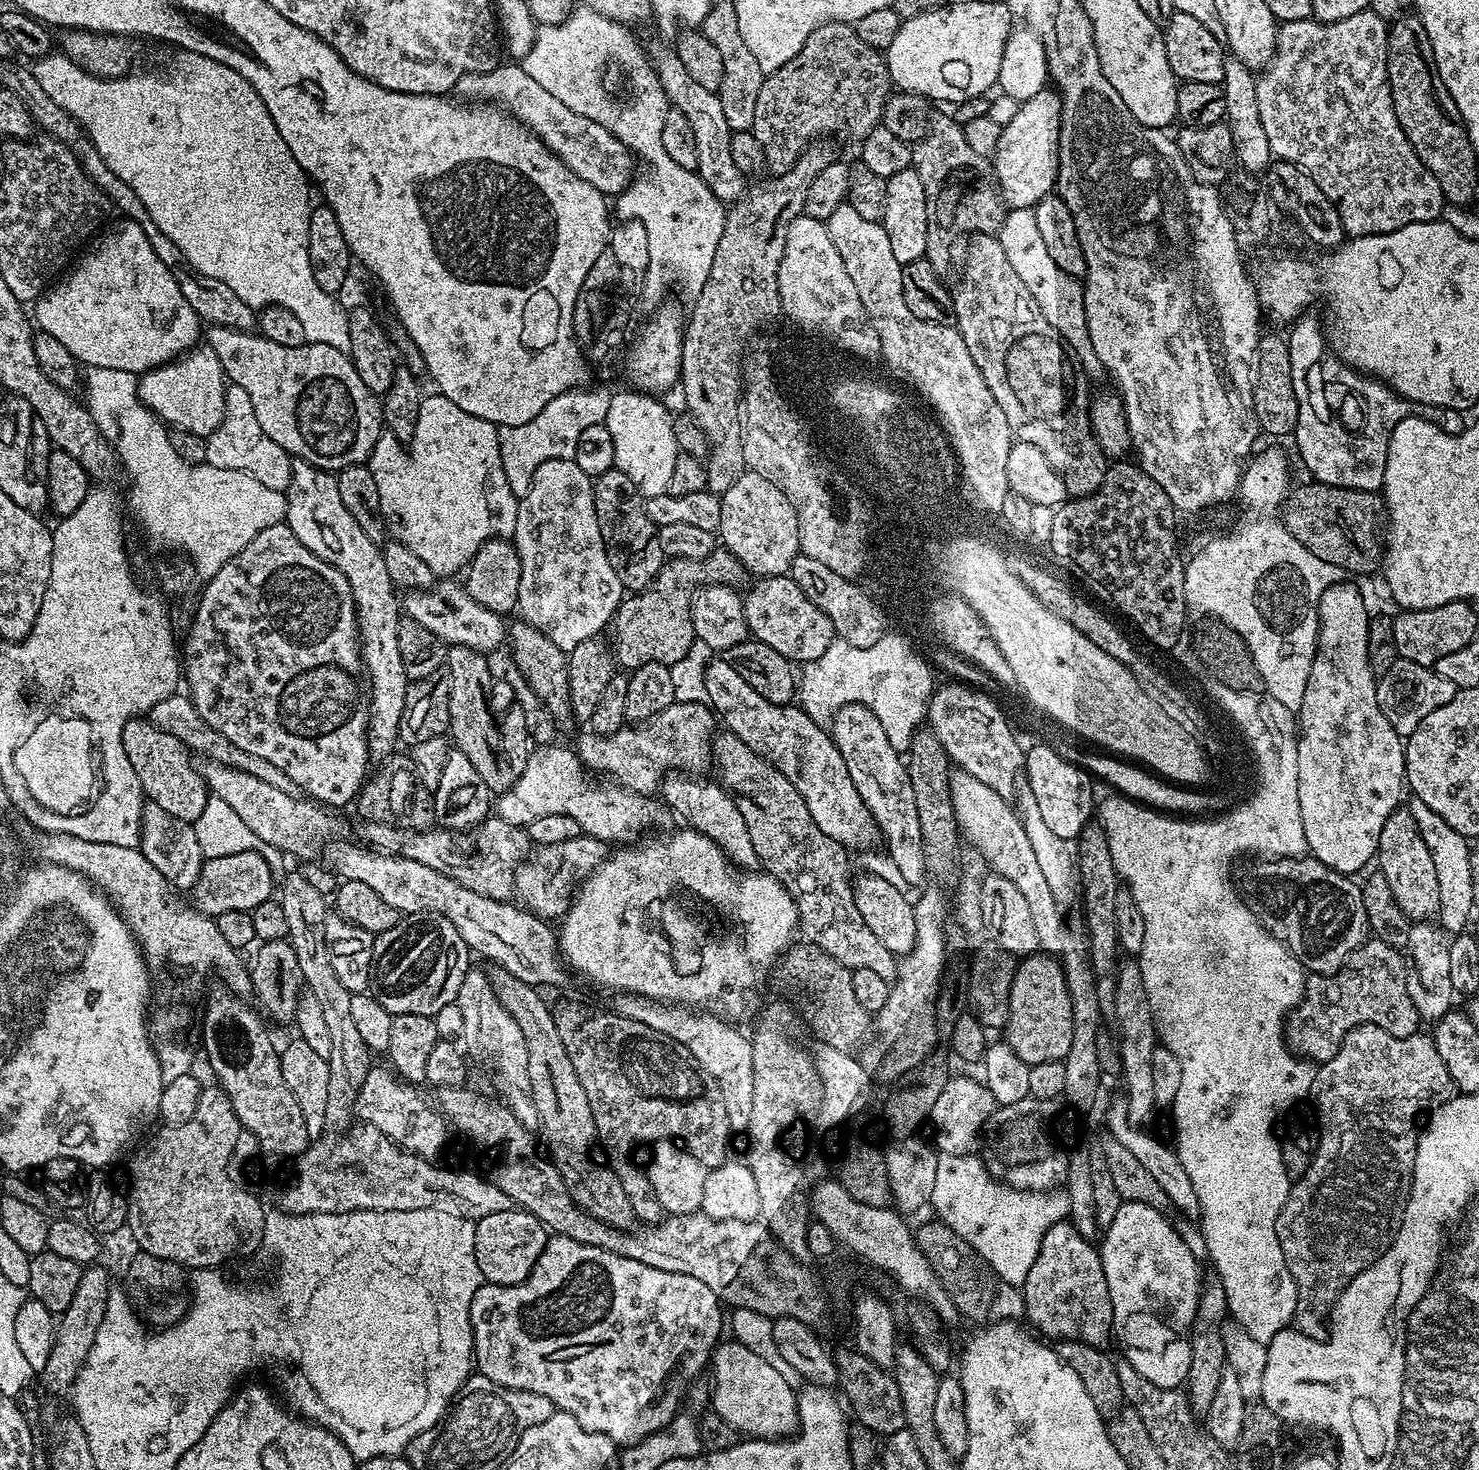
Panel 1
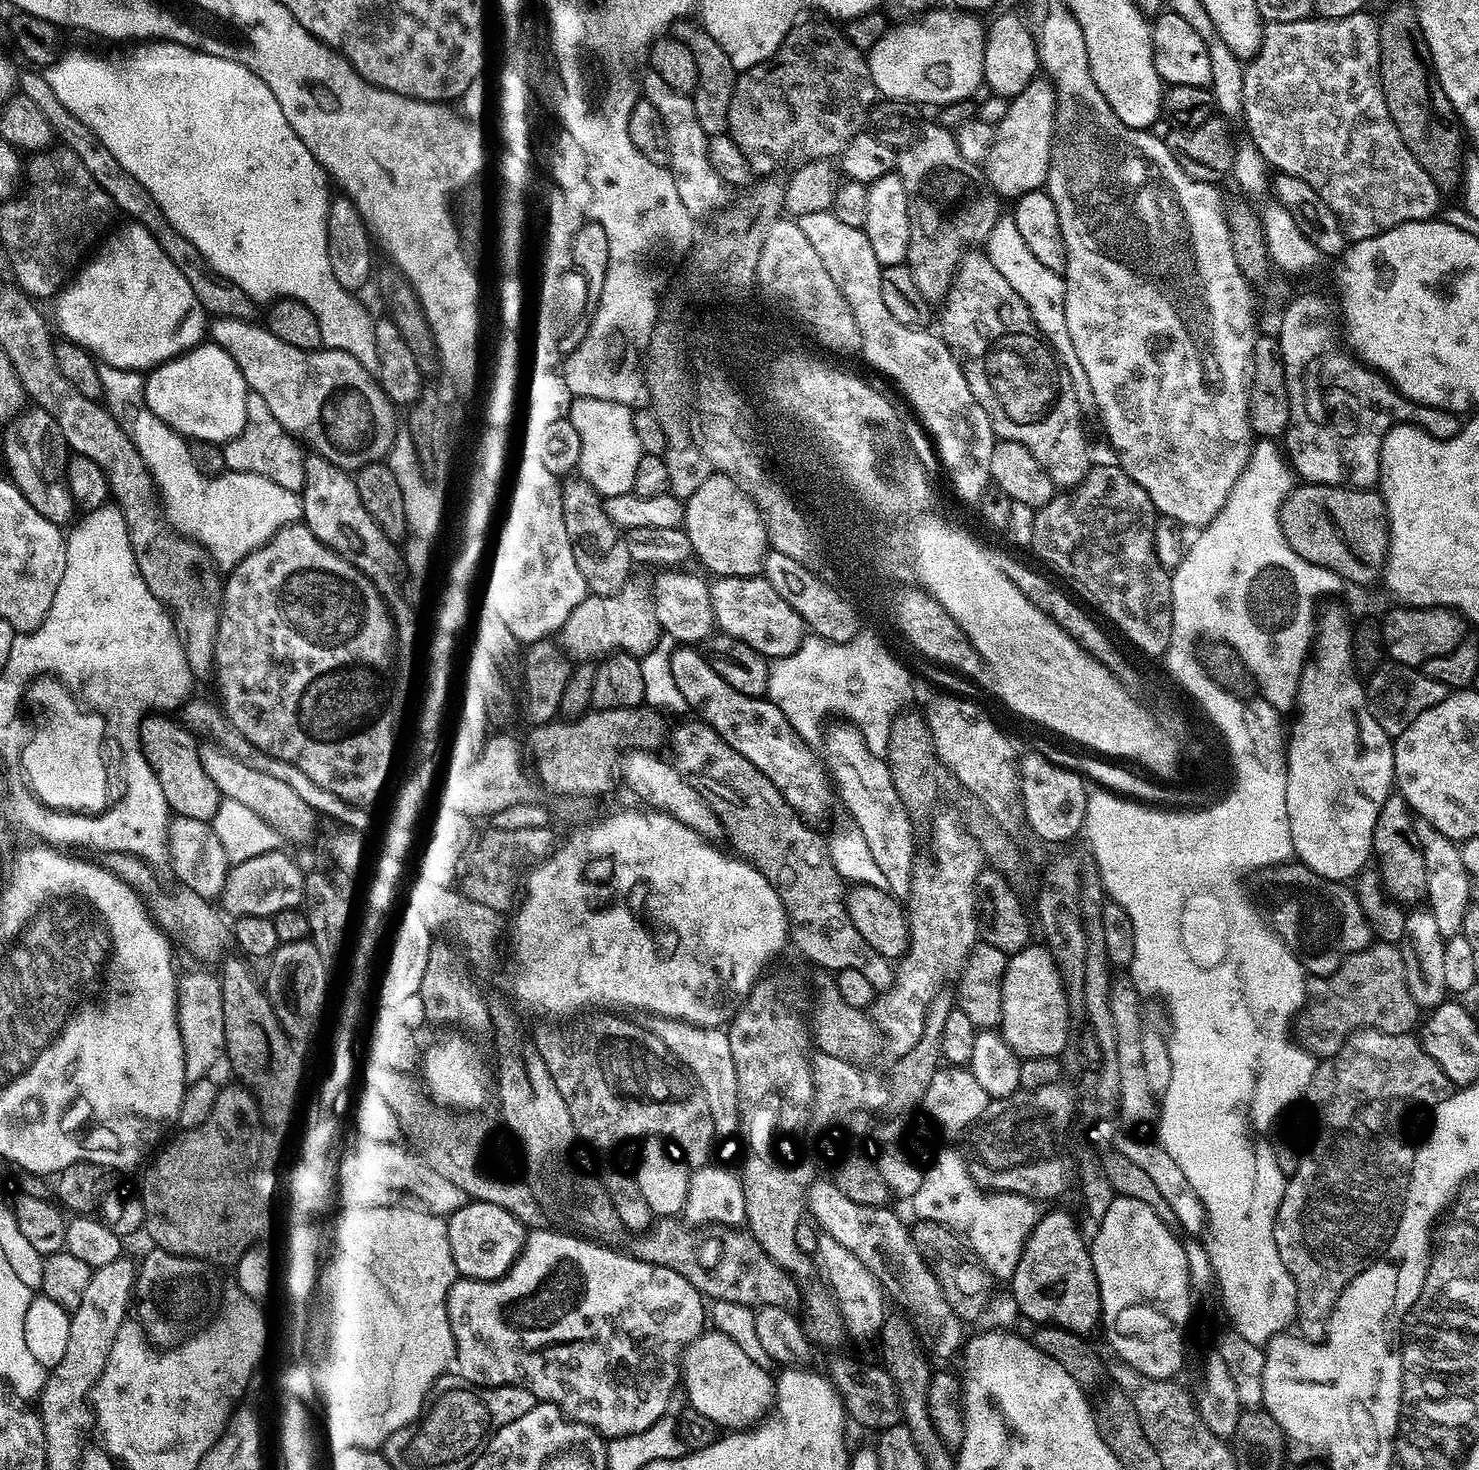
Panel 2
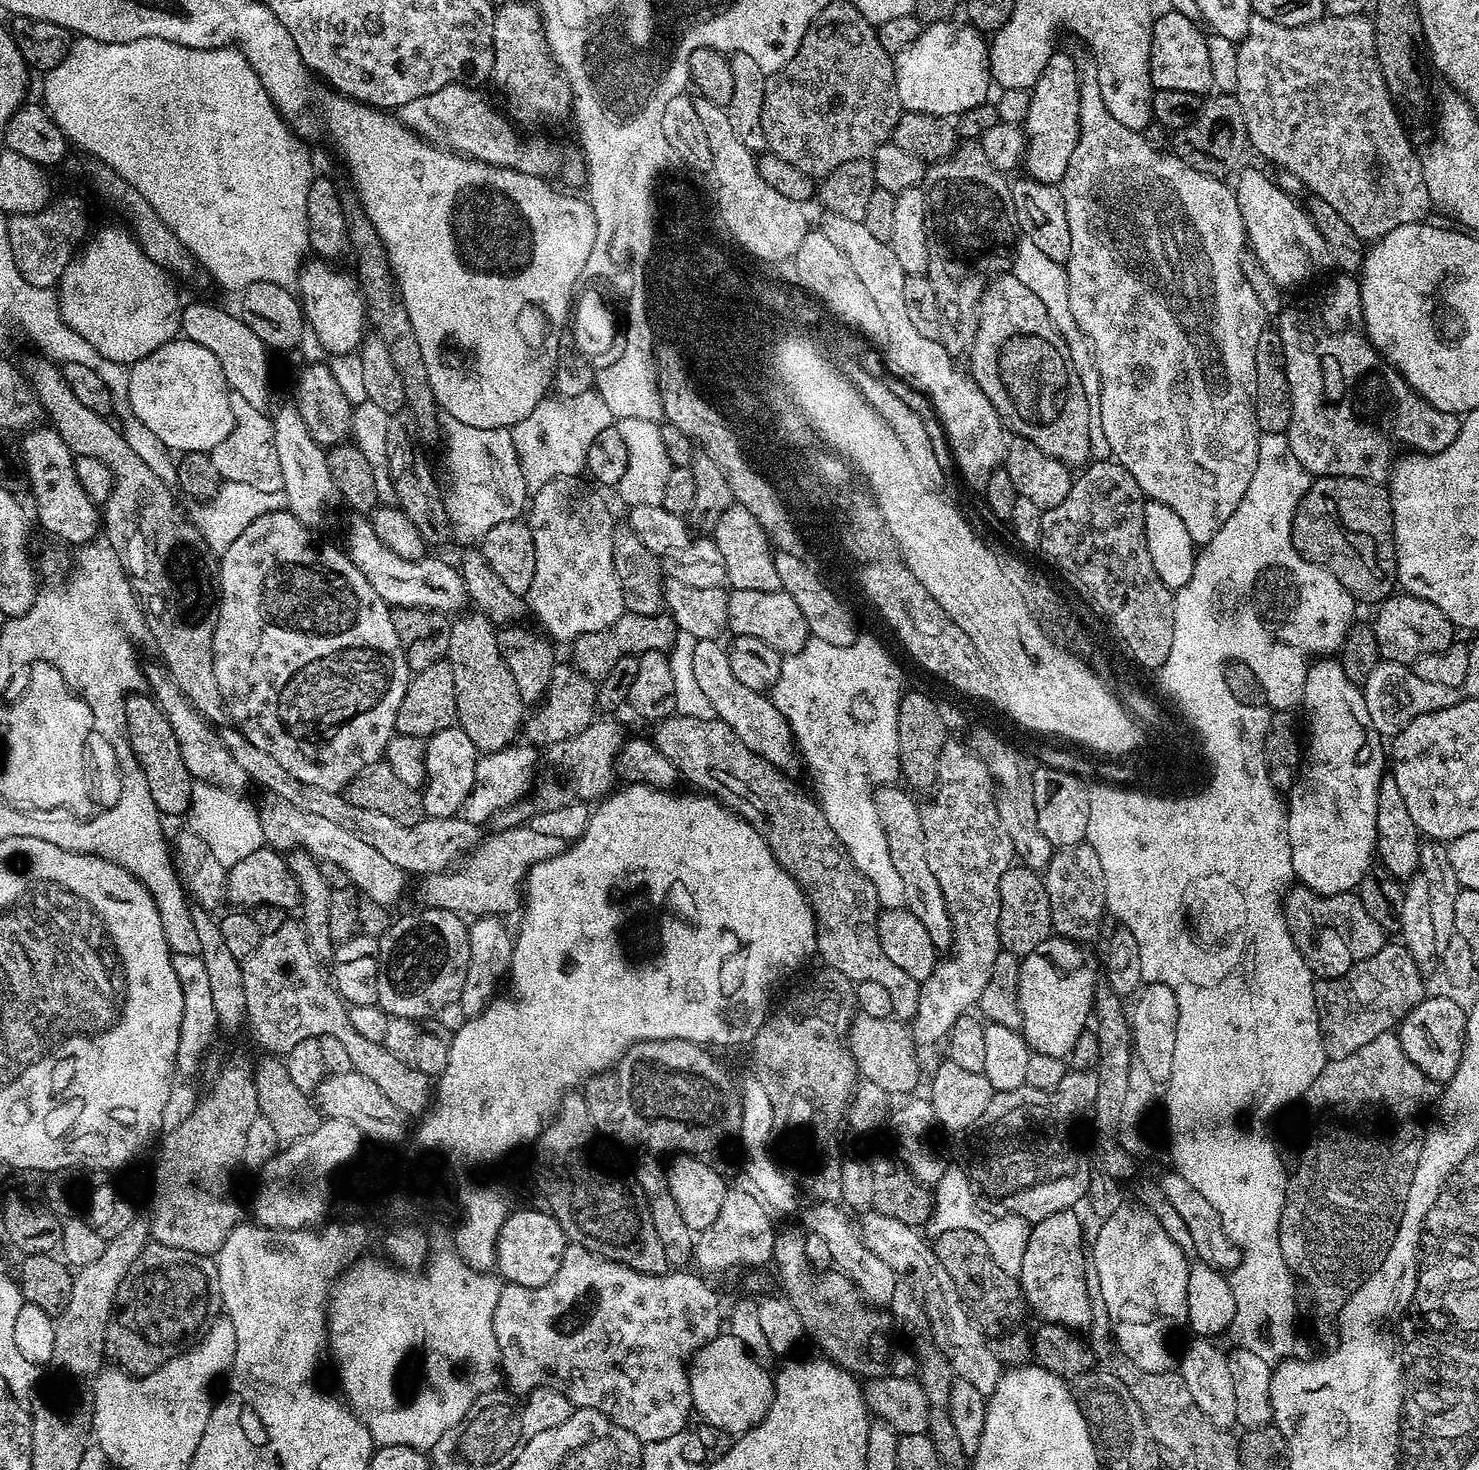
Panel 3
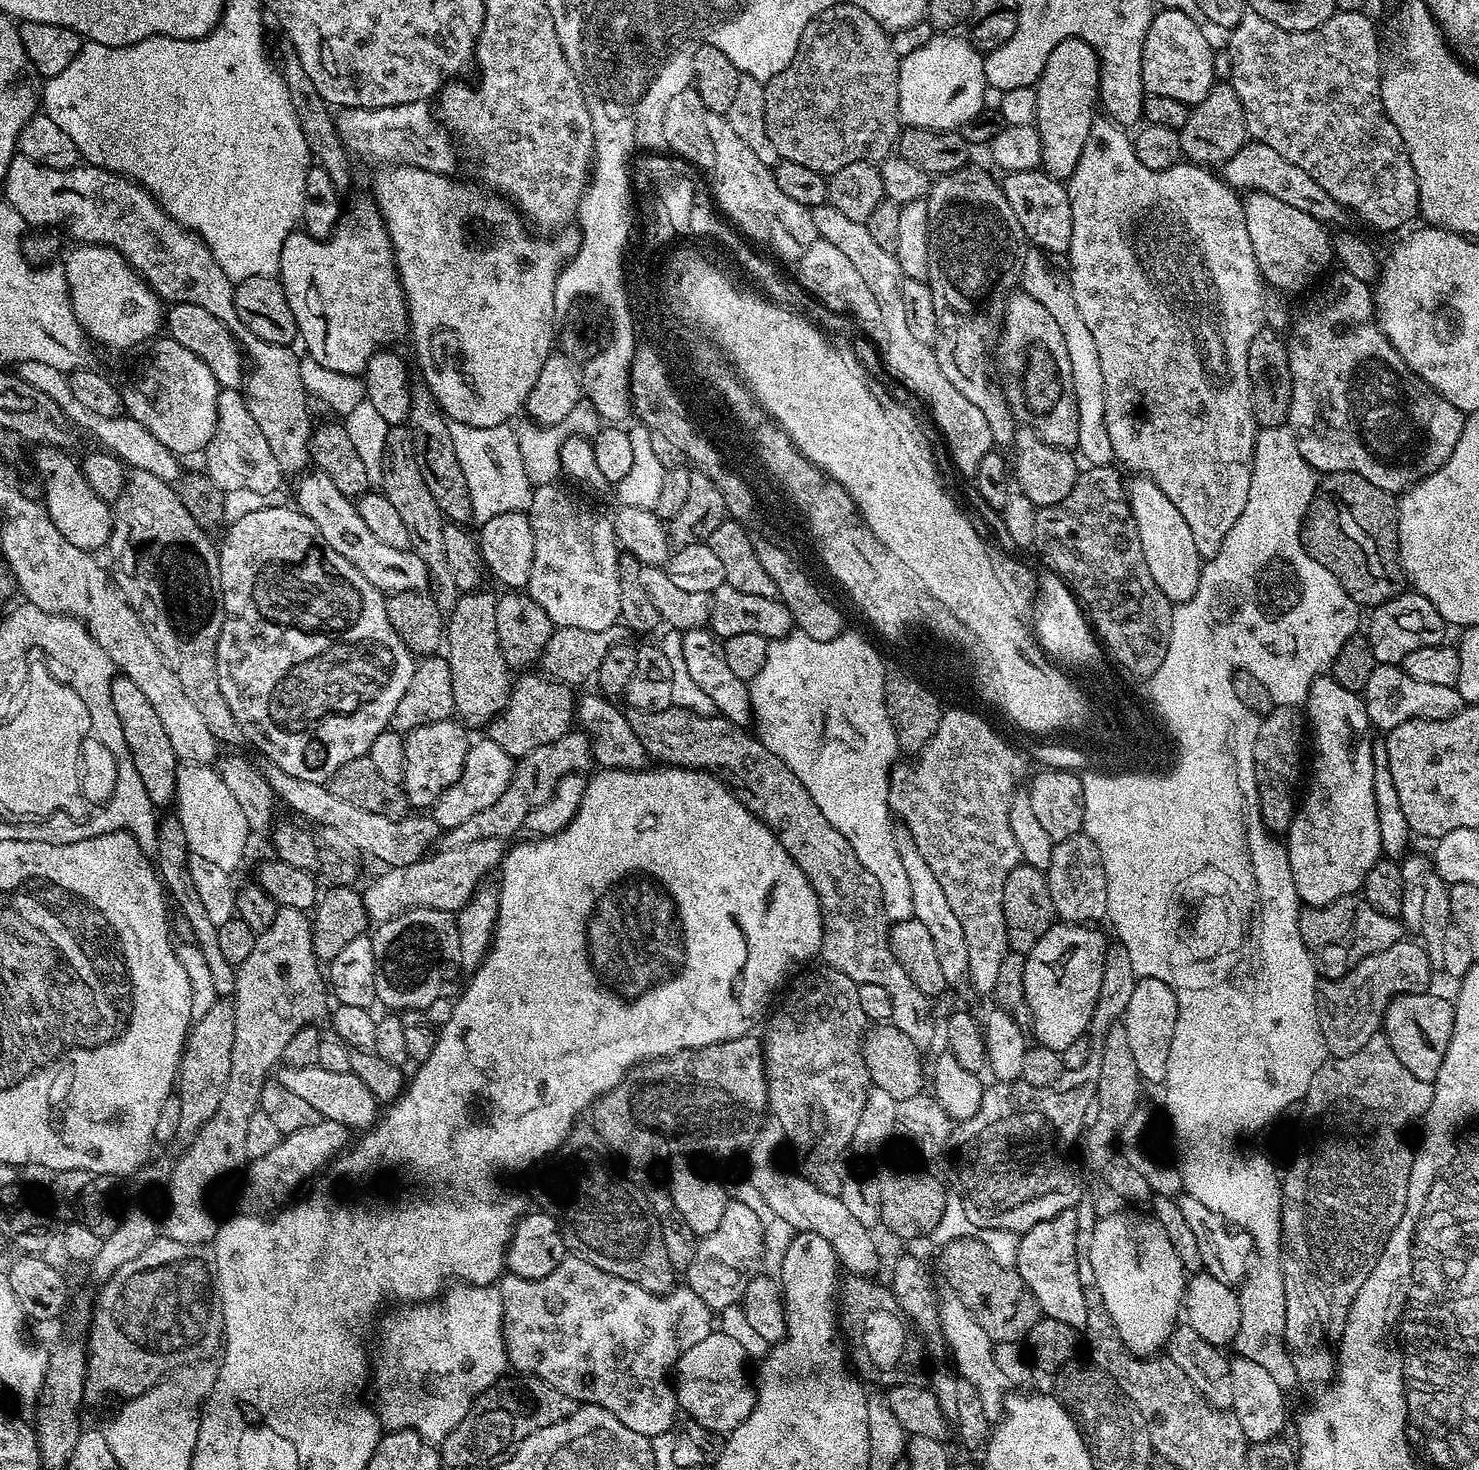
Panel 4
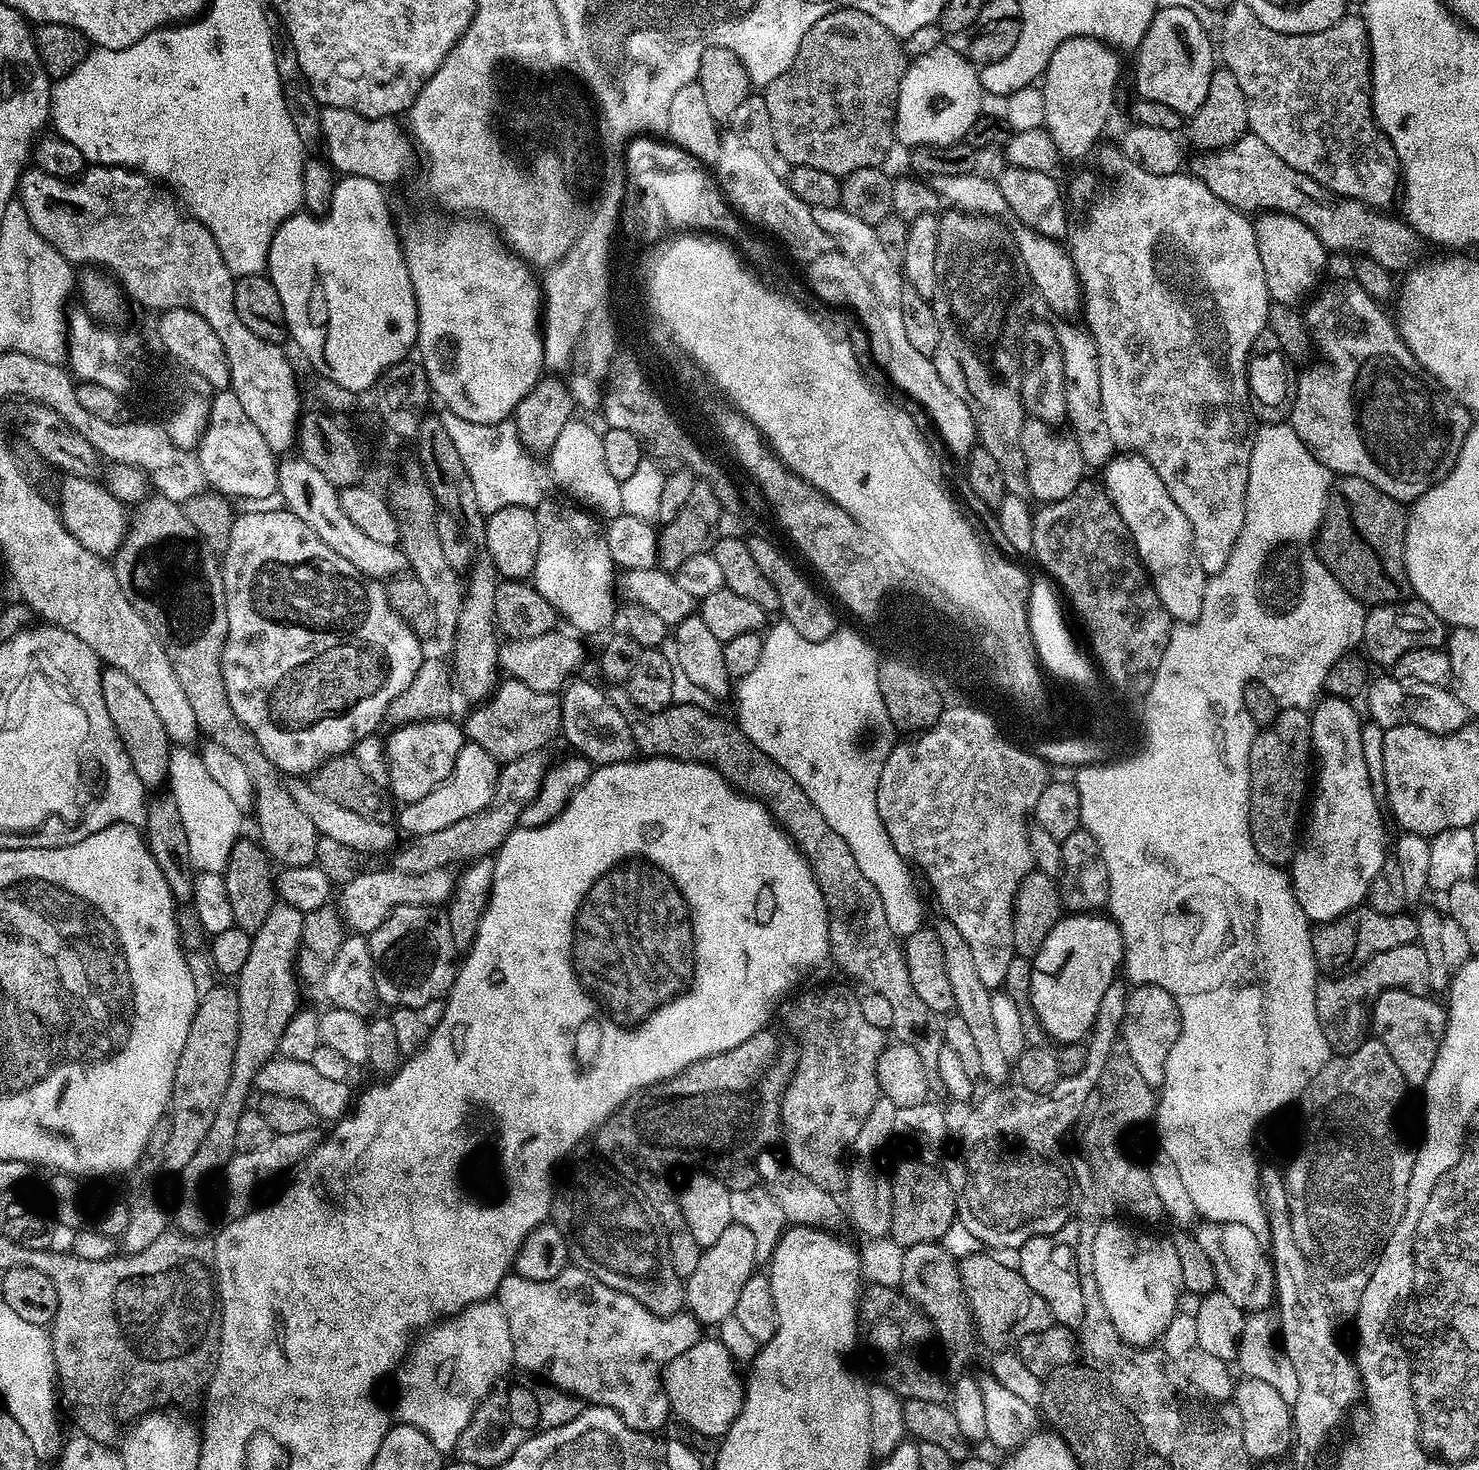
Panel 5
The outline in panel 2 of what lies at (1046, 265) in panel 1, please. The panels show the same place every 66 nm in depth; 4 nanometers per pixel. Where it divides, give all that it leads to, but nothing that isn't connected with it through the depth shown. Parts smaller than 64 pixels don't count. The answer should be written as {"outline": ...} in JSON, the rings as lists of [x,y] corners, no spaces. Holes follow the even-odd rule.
{"outline":[[[1015,215],[1002,216],[987,242],[986,255],[990,258],[990,262],[999,265],[1010,286],[1014,286],[1014,290],[1018,290],[1018,294],[1028,303],[1028,308],[1031,309],[1032,317],[1036,320],[1040,331],[1049,338],[1067,337],[1066,320],[1062,320],[1064,277],[1061,273],[1042,266],[1042,262],[1038,262],[1030,246],[1026,246],[1026,238],[1022,238],[1018,230]]]}

